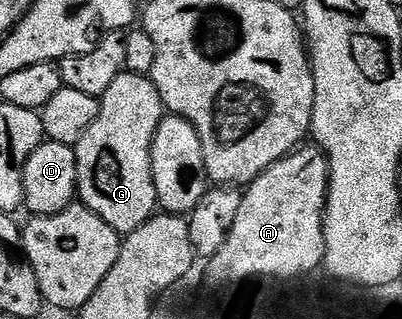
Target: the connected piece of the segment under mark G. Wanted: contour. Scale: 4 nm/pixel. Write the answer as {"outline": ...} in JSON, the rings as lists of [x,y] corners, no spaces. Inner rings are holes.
{"outline":[[[122,72],[99,100],[99,113],[74,145],[77,158],[77,196],[88,210],[99,215],[117,233],[126,234],[141,227],[159,208],[153,186],[151,147],[165,109],[150,75]]]}

